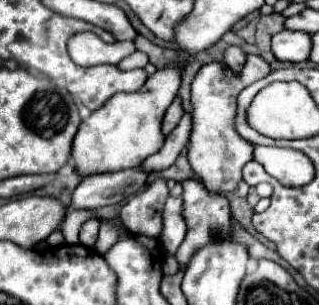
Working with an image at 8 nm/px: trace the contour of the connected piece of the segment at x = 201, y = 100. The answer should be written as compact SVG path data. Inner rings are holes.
M247 55L241 71L233 71L225 63L213 61L199 69L191 83L191 103L193 103L193 129L189 137L189 163L193 171L201 177L201 181L213 193L231 193L237 189L241 181L241 169L247 161L253 159L253 147L239 137L235 129L235 113L237 113L237 95L251 85L253 81L263 79L271 73L271 67L259 55ZM207 149L211 151L211 161L207 163Z

